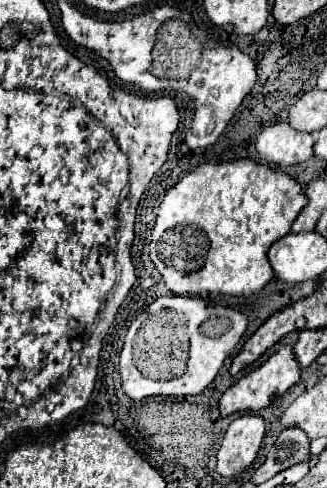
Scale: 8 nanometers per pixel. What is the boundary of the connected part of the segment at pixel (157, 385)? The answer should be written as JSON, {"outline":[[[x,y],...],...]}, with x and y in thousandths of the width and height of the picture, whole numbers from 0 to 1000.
{"outline":[[[563,607],[477,611],[385,680],[367,725],[373,799],[404,820],[612,807],[661,775],[752,668],[758,652],[691,627],[636,627],[612,611]]]}

